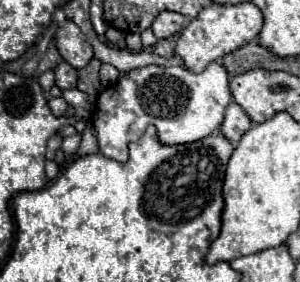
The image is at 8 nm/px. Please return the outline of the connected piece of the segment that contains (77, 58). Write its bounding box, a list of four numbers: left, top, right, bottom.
[56,21,94,69]

